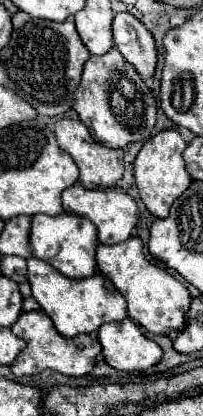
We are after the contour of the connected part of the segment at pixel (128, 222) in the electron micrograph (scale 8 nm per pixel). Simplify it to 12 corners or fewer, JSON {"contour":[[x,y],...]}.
{"contour":[[121,188],[63,192],[63,210],[89,218],[101,244],[119,244],[137,224]]}

